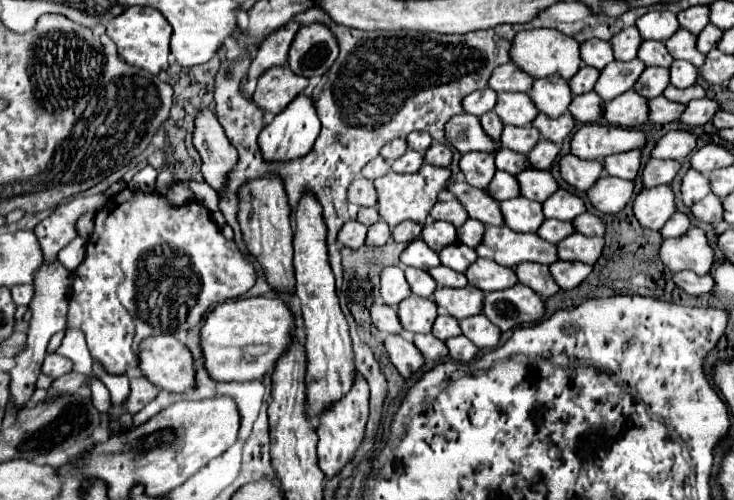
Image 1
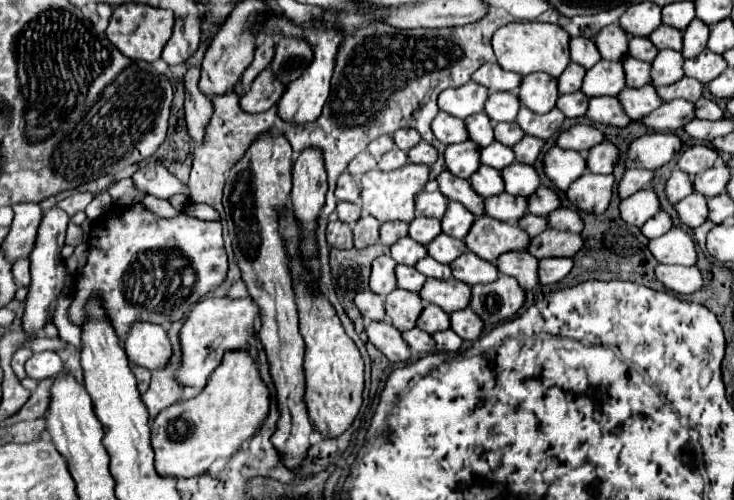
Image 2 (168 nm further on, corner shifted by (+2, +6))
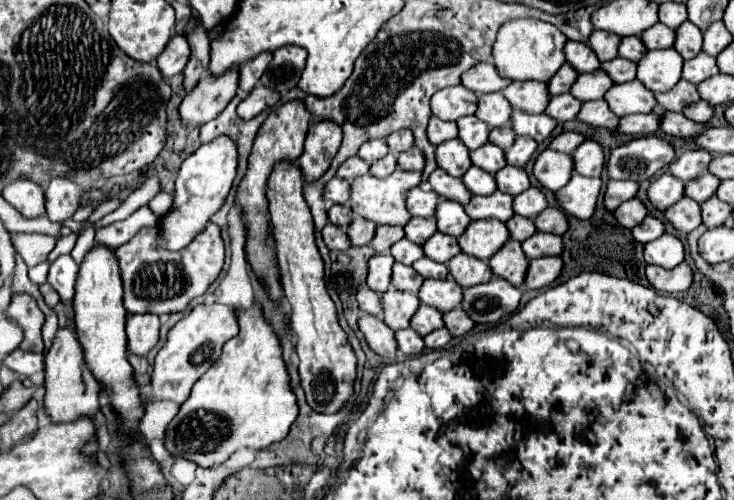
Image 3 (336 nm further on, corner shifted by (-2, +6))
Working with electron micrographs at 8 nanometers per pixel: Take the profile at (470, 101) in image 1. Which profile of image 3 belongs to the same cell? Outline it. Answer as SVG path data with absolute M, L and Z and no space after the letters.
M450 86L444 90L438 90L430 100L432 114L440 120L456 122L462 116L476 112L476 94L462 88L462 86Z

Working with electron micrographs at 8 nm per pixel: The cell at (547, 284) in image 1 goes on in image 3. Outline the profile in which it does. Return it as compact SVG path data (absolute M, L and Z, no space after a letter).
M508 240L504 248L500 248L490 260L488 260L492 274L498 278L508 280L510 284L516 284L518 288L524 284L526 268L528 268L528 258L522 252L520 242Z

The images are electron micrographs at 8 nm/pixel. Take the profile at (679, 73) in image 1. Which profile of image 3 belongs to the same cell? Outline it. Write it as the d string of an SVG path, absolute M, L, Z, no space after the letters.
M674 48L648 50L636 64L636 78L652 92L666 92L680 80L682 62Z

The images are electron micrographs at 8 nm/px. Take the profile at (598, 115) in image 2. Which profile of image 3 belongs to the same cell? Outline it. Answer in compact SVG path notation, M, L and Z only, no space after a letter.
M592 100L592 102L582 102L582 108L576 116L580 122L588 126L604 126L608 130L614 130L618 126L618 116L610 112L606 100Z

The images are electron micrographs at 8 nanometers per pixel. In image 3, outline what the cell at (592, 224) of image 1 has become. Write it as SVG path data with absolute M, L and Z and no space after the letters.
M546 208L534 218L538 232L550 232L550 234L564 234L568 230L568 218L558 208Z

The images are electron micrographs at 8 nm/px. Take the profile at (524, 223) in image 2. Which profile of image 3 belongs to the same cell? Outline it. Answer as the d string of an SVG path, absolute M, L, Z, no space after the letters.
M512 216L508 222L506 222L506 228L510 232L510 238L512 240L526 240L528 236L532 236L536 232L534 228L534 222L530 218L524 218L524 216Z

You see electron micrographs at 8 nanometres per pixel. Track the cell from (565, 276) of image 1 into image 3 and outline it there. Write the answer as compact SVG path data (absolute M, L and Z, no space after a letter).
M558 256L530 260L528 270L526 270L524 288L526 290L540 290L540 288L552 284L560 276L560 270L562 270L562 260Z

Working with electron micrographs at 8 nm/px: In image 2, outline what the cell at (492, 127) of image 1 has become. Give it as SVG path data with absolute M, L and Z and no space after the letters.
M486 112L468 116L464 122L466 122L466 128L468 128L470 140L474 140L480 148L484 148L484 146L488 146L488 144L494 142L492 122L490 122L490 118L486 116Z

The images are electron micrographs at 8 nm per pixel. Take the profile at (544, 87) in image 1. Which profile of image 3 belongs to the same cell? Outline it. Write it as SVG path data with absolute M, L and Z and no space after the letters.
M536 80L512 82L510 86L506 86L502 90L502 94L512 104L512 108L518 108L518 110L530 112L530 114L542 114L550 100L550 96L546 92L546 84L536 82Z

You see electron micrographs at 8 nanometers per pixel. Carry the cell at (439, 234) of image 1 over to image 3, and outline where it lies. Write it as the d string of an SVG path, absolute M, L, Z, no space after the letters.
M410 218L404 226L406 238L414 244L424 244L434 232L436 232L436 220L434 218Z

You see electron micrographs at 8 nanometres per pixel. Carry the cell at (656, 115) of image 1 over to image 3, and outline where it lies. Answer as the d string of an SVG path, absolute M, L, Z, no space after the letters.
M638 80L614 84L614 88L610 88L610 92L606 92L604 100L608 102L610 110L616 116L628 116L628 114L636 114L636 112L646 114L656 108L654 94L648 88L644 88L644 84Z

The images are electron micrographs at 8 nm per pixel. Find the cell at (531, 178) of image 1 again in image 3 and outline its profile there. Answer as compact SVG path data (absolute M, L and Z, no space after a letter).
M504 166L502 170L498 170L494 174L494 180L496 180L496 188L510 196L518 196L520 192L530 188L530 180L528 180L526 172L522 168L514 168L514 166Z

